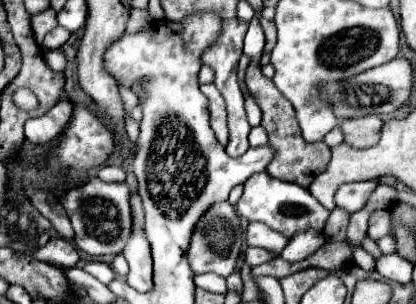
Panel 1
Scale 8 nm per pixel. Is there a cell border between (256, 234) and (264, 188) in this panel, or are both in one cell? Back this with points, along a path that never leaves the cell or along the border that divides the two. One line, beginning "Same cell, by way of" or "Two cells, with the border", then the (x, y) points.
Two cells, with the border (250, 222), (263, 222), (289, 239)

